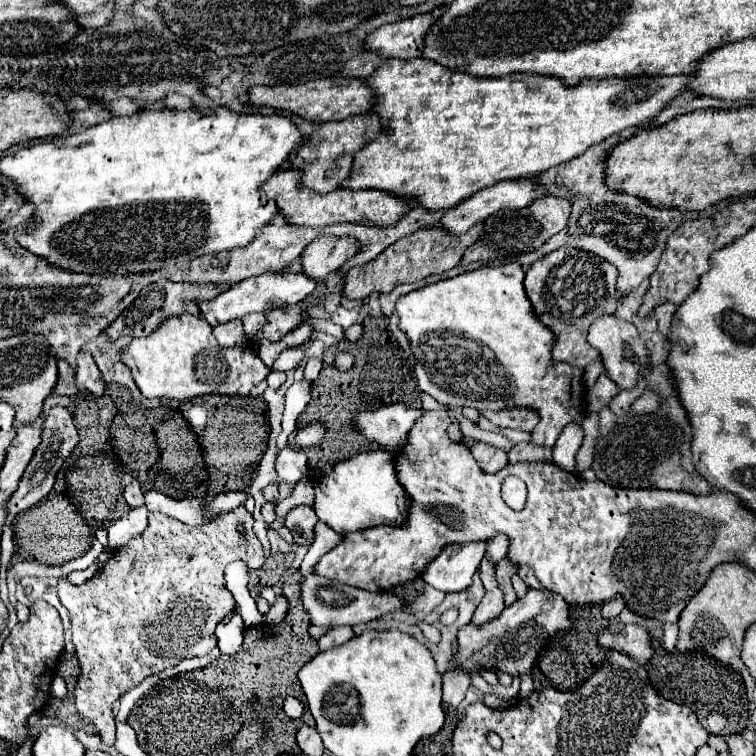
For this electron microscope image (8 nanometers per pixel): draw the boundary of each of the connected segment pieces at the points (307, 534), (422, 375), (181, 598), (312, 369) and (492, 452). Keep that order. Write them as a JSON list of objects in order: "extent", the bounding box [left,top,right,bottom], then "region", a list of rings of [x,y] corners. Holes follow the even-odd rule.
[{"extent":[284,505,318,545],"region":[[[300,505],[288,511],[284,525],[292,531],[296,545],[308,545],[314,537],[314,525],[318,523],[318,517],[314,513],[314,507]]]},{"extent":[396,263,586,447],"region":[[[508,263],[508,265],[500,265],[500,267],[480,267],[480,269],[474,269],[474,271],[468,271],[468,273],[462,273],[462,275],[456,275],[452,279],[444,279],[444,281],[438,281],[438,283],[432,283],[432,285],[426,285],[422,289],[416,289],[416,291],[410,291],[406,295],[402,295],[398,301],[396,301],[396,313],[400,317],[400,329],[404,331],[404,335],[410,339],[410,347],[414,351],[414,357],[416,357],[416,365],[414,365],[414,371],[416,371],[416,379],[418,379],[418,387],[432,395],[436,401],[440,401],[442,405],[448,405],[448,407],[476,407],[476,409],[502,409],[502,407],[534,407],[538,413],[540,413],[540,419],[542,419],[542,425],[536,425],[536,431],[532,431],[532,443],[534,445],[548,445],[552,447],[556,443],[556,439],[560,437],[562,429],[566,427],[566,423],[570,421],[580,421],[584,419],[584,407],[586,407],[586,385],[582,381],[582,369],[578,367],[572,367],[572,365],[564,365],[564,363],[556,363],[552,365],[552,359],[550,359],[550,349],[554,345],[554,335],[550,333],[550,329],[546,329],[540,321],[534,319],[532,315],[532,305],[524,293],[524,287],[522,287],[522,281],[524,281],[524,269],[520,263]]]},{"extent":[58,507,264,745],"region":[[[236,507],[234,511],[224,511],[224,513],[218,513],[216,517],[212,517],[208,523],[204,523],[202,527],[190,527],[178,519],[172,519],[168,515],[162,515],[162,513],[150,513],[150,523],[146,527],[146,531],[138,537],[132,537],[128,541],[128,545],[122,545],[122,547],[116,547],[114,553],[110,555],[110,559],[102,565],[102,569],[96,571],[96,575],[92,579],[88,579],[86,583],[82,585],[72,585],[68,579],[60,579],[58,583],[58,597],[60,597],[60,603],[70,611],[70,621],[72,621],[72,643],[76,647],[74,655],[78,659],[78,665],[80,665],[80,677],[78,677],[78,685],[76,685],[76,709],[82,717],[90,719],[96,727],[98,727],[98,735],[102,737],[102,741],[106,745],[114,745],[114,735],[116,735],[116,725],[114,725],[114,715],[112,715],[112,703],[118,701],[126,691],[134,689],[138,683],[142,683],[146,677],[166,669],[166,667],[172,667],[172,665],[178,665],[182,659],[192,659],[192,657],[200,657],[200,655],[208,655],[214,647],[216,647],[216,625],[226,619],[228,615],[232,615],[236,611],[236,601],[232,597],[232,593],[226,589],[226,581],[224,581],[224,569],[228,563],[232,561],[244,561],[248,569],[254,569],[256,565],[262,565],[264,563],[264,553],[262,553],[262,545],[260,541],[256,539],[252,531],[252,515],[246,511],[246,507]],[[236,525],[244,525],[248,535],[246,539],[240,539],[238,533],[236,533]]]},{"extent":[304,357,322,381],"region":[[[310,357],[310,359],[306,361],[306,365],[304,365],[304,377],[306,377],[308,381],[314,381],[314,379],[318,377],[320,369],[322,369],[322,361],[316,359],[316,357]]]},{"extent":[470,441,508,473],"region":[[[474,441],[474,445],[470,447],[474,459],[478,461],[478,465],[482,467],[482,471],[488,471],[488,473],[494,473],[494,471],[500,471],[506,463],[508,463],[508,455],[506,451],[490,445],[490,443],[478,443]]]}]

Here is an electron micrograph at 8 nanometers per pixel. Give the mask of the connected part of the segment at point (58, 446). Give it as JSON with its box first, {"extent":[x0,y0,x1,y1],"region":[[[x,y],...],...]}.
{"extent":[8,405,78,517],"region":[[[54,405],[54,407],[50,409],[50,413],[46,415],[46,419],[44,419],[44,429],[42,429],[40,447],[34,451],[34,457],[32,457],[30,465],[26,467],[18,489],[14,491],[14,495],[12,495],[10,501],[8,501],[8,515],[10,515],[10,517],[14,517],[14,515],[18,515],[20,511],[36,505],[38,501],[42,501],[42,499],[50,493],[50,489],[52,489],[52,485],[54,485],[56,473],[60,471],[64,459],[72,453],[72,449],[74,449],[76,445],[78,445],[78,431],[76,431],[76,427],[74,427],[74,423],[72,423],[72,413],[70,413],[70,409],[68,409],[68,407],[62,407],[62,405]]]}

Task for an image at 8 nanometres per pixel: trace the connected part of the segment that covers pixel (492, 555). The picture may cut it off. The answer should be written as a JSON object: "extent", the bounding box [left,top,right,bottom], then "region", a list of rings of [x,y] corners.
{"extent":[485,535,508,563],"region":[[[498,535],[492,541],[487,542],[485,556],[488,556],[494,563],[498,563],[504,557],[506,551],[502,551],[502,549],[506,549],[506,547],[508,547],[506,537]]]}

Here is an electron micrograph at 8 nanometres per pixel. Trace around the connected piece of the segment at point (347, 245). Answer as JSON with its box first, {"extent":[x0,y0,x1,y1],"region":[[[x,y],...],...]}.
{"extent":[300,235,360,281],"region":[[[320,235],[306,247],[306,251],[302,251],[302,255],[300,255],[302,271],[308,277],[320,281],[330,271],[340,269],[344,265],[344,261],[350,259],[358,251],[358,247],[360,245],[354,239]]]}

